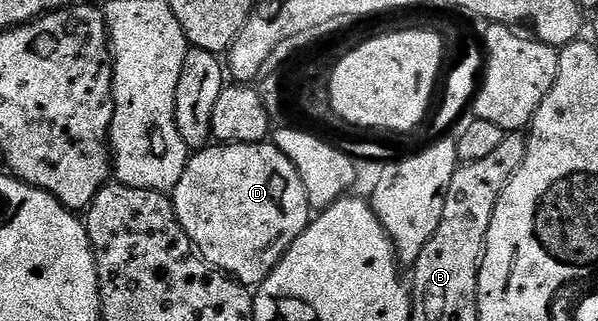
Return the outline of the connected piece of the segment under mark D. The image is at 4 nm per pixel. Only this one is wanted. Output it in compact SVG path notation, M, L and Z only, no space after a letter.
M274 143L220 144L195 151L172 193L174 212L199 256L243 286L261 286L309 226L312 211L296 166Z

